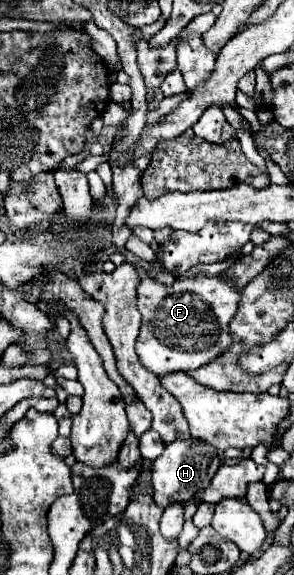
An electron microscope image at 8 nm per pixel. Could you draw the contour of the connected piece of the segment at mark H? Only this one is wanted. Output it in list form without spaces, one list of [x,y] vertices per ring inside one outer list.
[[[180,439],[178,443],[166,443],[160,457],[152,463],[152,491],[154,501],[162,507],[174,503],[174,501],[188,501],[202,493],[202,489],[208,487],[212,477],[216,475],[218,467],[222,465],[222,459],[218,451],[210,443],[202,443],[200,439]]]

